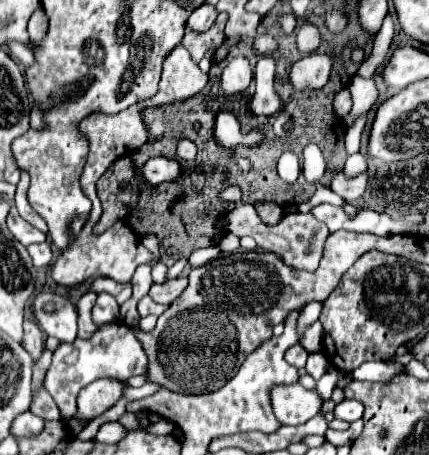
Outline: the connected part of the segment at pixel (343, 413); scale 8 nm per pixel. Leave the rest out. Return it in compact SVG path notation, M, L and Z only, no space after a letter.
M344 399L334 409L334 415L338 419L344 419L344 421L356 421L362 417L362 413L364 413L364 405L360 401L354 401L354 399Z

